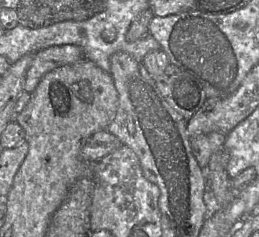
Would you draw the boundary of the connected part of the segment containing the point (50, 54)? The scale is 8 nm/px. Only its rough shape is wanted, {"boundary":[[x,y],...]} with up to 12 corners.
{"boundary":[[74,45],[35,54],[24,90],[32,93],[47,73],[84,59]]}

